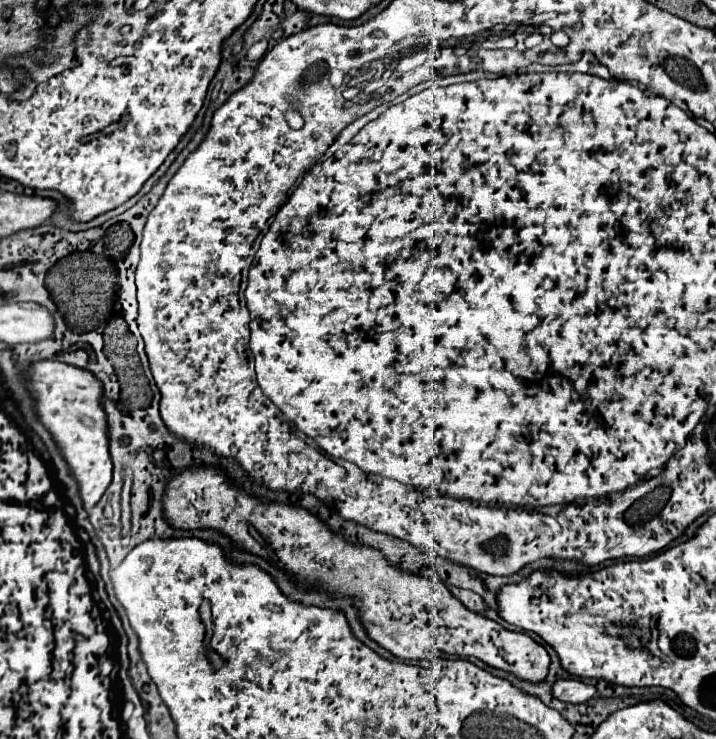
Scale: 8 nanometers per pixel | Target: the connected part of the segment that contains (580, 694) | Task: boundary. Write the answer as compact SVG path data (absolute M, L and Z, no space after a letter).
M560 679L554 683L554 697L564 703L586 703L596 693L594 685L586 685L578 679Z

